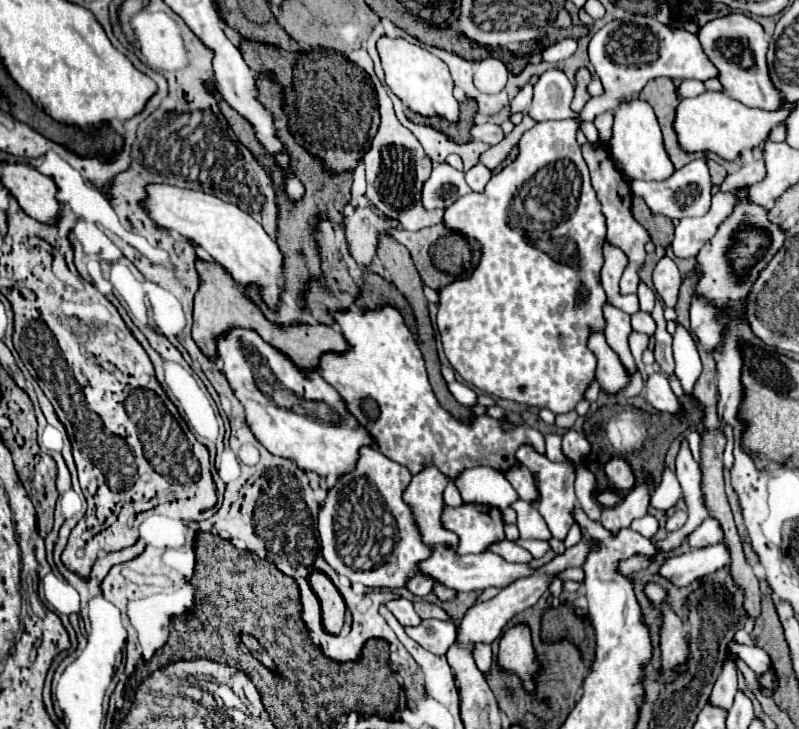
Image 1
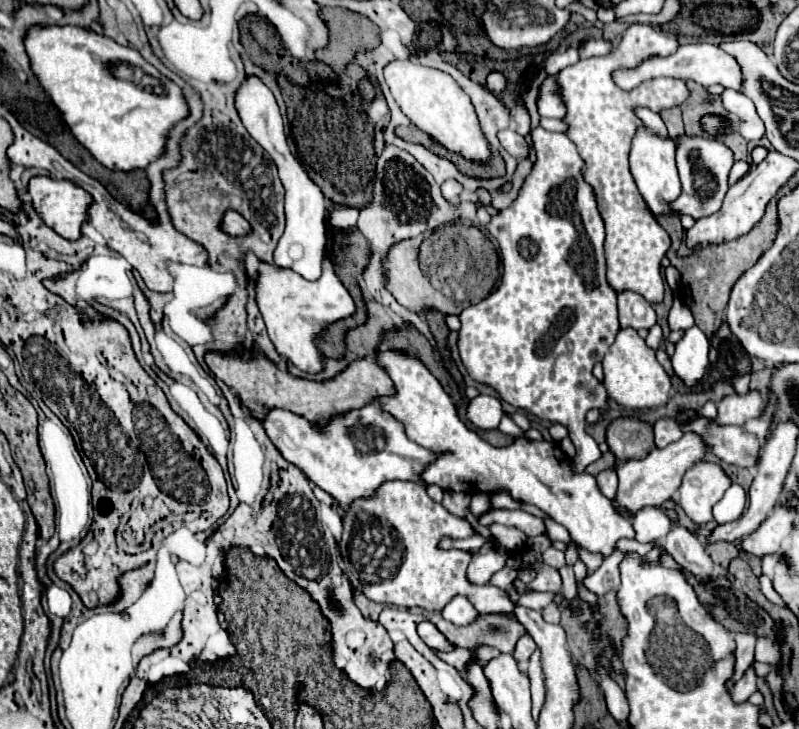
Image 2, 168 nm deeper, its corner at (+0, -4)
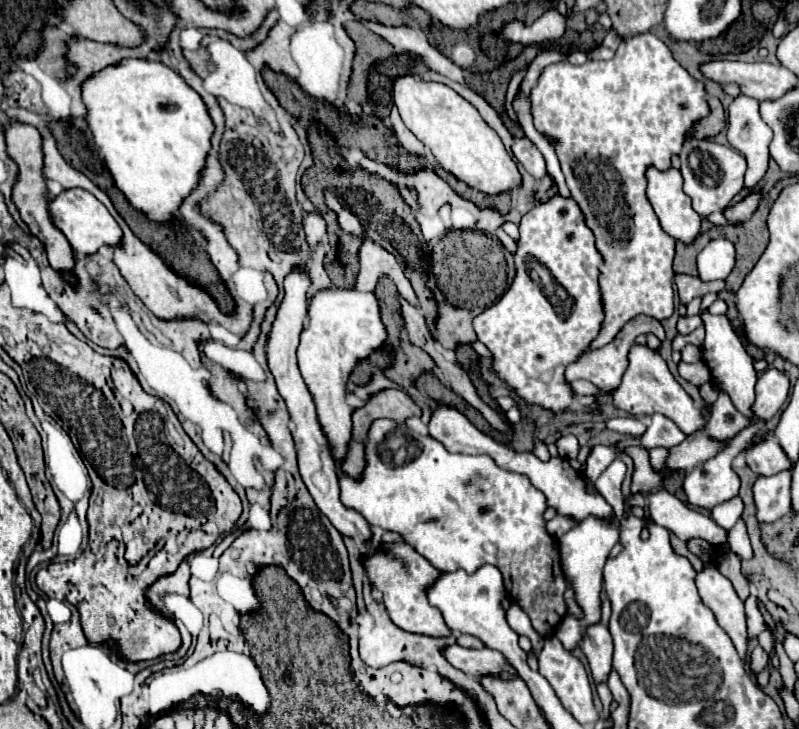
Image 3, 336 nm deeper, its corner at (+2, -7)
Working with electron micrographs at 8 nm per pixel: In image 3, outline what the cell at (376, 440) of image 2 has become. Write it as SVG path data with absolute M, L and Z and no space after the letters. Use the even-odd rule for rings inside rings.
M376 420L376 424L372 424L364 444L364 460L366 466L358 480L346 472L338 472L340 500L344 506L360 512L376 530L402 534L402 538L438 570L466 570L472 574L482 564L498 566L510 600L528 612L534 630L544 638L554 634L552 630L566 614L562 598L566 580L560 568L558 542L546 532L546 522L542 520L546 496L536 490L526 476L498 468L488 456L452 454L438 440L412 432L406 424L396 424L394 420ZM480 508L486 508L486 512L482 514Z

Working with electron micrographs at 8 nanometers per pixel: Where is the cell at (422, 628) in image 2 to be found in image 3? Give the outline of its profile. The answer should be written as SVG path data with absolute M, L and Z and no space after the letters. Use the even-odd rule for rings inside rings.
M458 644L446 646L444 648L444 658L458 670L466 672L468 676L478 676L478 674L498 674L502 670L512 672L512 668L508 668L508 664L504 662L502 654L496 650L488 650L488 648L480 648L480 650L468 650L462 648Z

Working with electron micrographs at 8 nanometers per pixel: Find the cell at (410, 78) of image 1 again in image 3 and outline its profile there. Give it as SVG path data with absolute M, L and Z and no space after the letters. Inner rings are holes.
M408 74L392 82L392 98L406 128L412 130L414 136L430 148L438 164L458 180L486 194L500 194L520 186L522 178L502 140L484 124L484 120L480 120L480 112L476 112L476 108L458 92L442 82L426 82Z

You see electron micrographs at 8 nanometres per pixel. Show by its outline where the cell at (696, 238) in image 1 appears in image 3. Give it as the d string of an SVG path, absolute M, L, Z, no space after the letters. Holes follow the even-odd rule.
M752 190L748 196L744 196L740 202L728 206L724 210L724 218L728 220L728 224L732 226L738 226L738 224L744 224L744 220L748 220L748 216L752 216L752 212L756 212L760 200L762 200L762 192L758 190Z

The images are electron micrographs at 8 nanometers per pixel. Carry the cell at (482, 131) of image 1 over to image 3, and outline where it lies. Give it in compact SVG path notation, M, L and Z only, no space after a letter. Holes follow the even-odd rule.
M514 138L512 144L512 154L518 158L518 162L530 172L536 180L546 176L546 162L540 150L528 140L528 138Z

